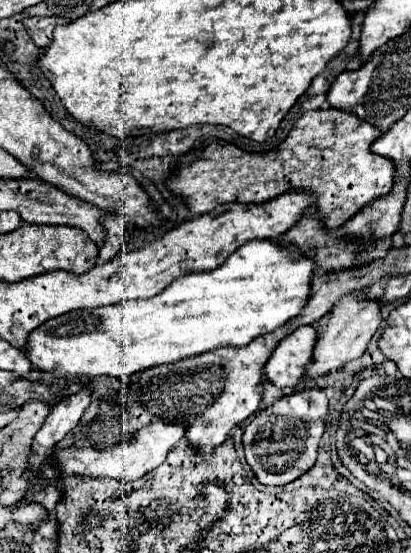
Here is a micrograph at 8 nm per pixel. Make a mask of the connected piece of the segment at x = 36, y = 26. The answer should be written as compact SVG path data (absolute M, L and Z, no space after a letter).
M32 16L32 18L28 18L24 24L26 24L26 28L28 28L28 32L30 32L32 40L34 40L34 44L40 46L40 48L46 48L46 46L50 46L50 42L52 42L54 28L56 28L58 24L64 24L64 22L66 22L66 20L64 20L64 18L58 18L58 16L50 16L50 18Z

